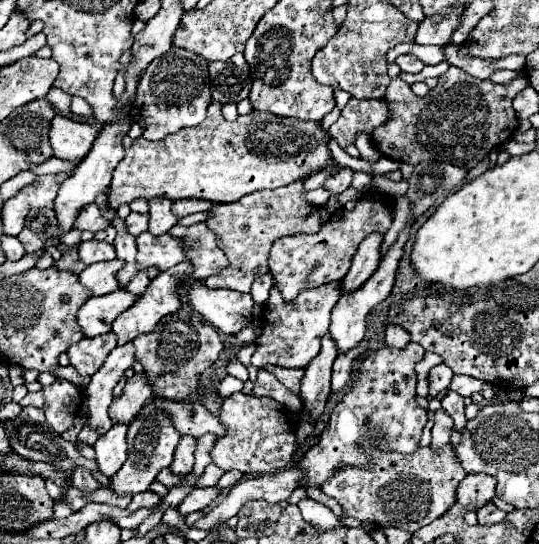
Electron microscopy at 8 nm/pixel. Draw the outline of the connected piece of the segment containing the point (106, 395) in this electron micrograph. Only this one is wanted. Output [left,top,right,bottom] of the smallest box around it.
[86,345,134,435]

